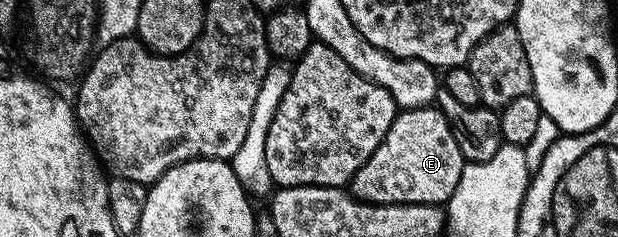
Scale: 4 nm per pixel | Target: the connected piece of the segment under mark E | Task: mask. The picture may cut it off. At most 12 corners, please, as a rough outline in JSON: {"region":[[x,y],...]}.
{"region":[[437,107],[402,109],[348,182],[373,205],[449,202],[464,181]]}

